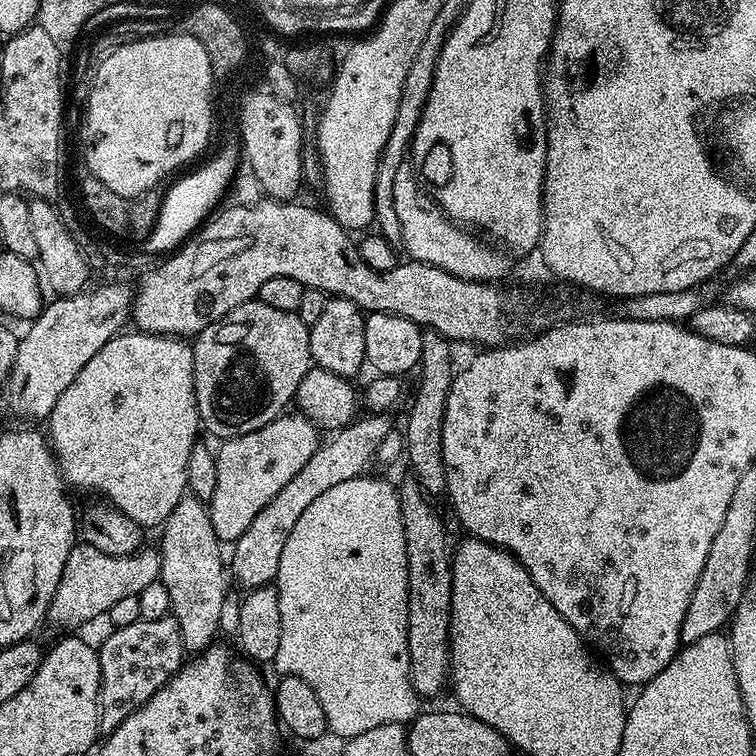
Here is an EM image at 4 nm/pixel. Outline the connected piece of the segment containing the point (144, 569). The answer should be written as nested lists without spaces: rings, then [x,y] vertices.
[[[83,542],[72,545],[70,558],[66,558],[66,566],[62,578],[58,582],[58,590],[48,607],[47,619],[53,620],[64,630],[80,630],[83,624],[103,617],[114,606],[114,602],[122,598],[136,596],[150,582],[160,579],[160,554],[155,547],[145,546],[129,556],[111,556],[102,554],[102,550],[94,550],[94,546]]]

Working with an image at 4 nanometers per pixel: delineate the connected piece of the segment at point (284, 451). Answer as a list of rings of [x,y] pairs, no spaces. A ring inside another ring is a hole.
[[[281,414],[258,430],[250,430],[250,434],[235,436],[233,440],[223,441],[219,445],[221,448],[215,453],[217,486],[211,500],[207,501],[207,506],[210,518],[214,522],[214,530],[221,542],[235,542],[239,536],[246,534],[246,526],[250,526],[250,522],[258,518],[258,510],[262,510],[262,506],[266,506],[266,502],[270,502],[270,498],[274,498],[274,494],[278,494],[278,490],[282,490],[282,486],[286,486],[286,482],[290,482],[290,478],[294,478],[294,474],[298,474],[298,470],[302,470],[306,462],[310,462],[314,450],[320,447],[322,436],[319,436],[321,433],[317,425],[305,416],[288,415]]]

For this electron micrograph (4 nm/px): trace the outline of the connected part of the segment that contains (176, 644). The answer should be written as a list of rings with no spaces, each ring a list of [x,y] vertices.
[[[173,616],[154,618],[154,622],[140,619],[130,622],[130,626],[112,628],[105,638],[104,645],[99,645],[100,653],[100,731],[107,734],[113,732],[134,710],[138,710],[147,700],[154,698],[158,690],[185,663],[186,653],[182,642],[182,630],[178,630],[178,622]]]

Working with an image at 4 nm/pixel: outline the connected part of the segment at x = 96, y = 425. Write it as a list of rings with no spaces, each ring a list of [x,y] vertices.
[[[131,331],[113,336],[110,342],[106,342],[106,346],[102,346],[102,350],[98,350],[98,354],[94,354],[94,358],[90,358],[90,362],[86,362],[86,366],[82,366],[82,370],[78,370],[78,378],[74,378],[74,382],[70,382],[66,390],[62,390],[62,398],[58,398],[54,410],[46,417],[46,425],[48,424],[46,440],[51,447],[52,455],[56,458],[56,465],[60,468],[60,475],[63,476],[65,485],[73,489],[74,487],[81,488],[84,492],[101,492],[104,495],[101,497],[118,510],[122,510],[126,518],[134,518],[134,522],[138,522],[141,528],[151,530],[155,524],[156,527],[163,525],[170,510],[174,510],[174,506],[178,506],[178,502],[186,495],[187,462],[191,448],[195,446],[201,435],[202,425],[194,394],[194,378],[192,377],[194,358],[191,343],[178,336],[155,336],[149,332]]]

